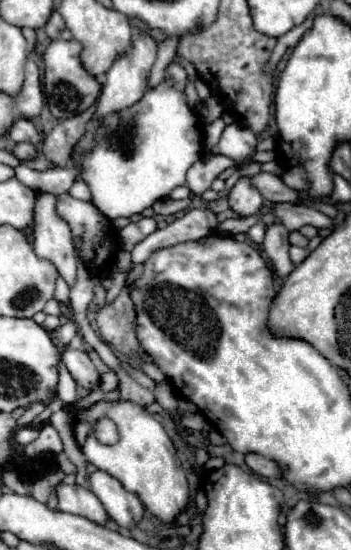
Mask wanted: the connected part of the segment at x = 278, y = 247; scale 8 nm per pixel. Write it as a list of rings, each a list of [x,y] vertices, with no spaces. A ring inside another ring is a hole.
[[[280,222],[268,224],[264,236],[264,252],[280,276],[288,276],[294,270],[294,264],[288,258],[288,248],[288,230]]]

